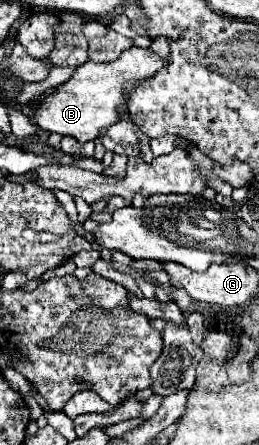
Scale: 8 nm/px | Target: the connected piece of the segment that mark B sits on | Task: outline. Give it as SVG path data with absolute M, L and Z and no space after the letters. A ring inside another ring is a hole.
M130 47L122 51L120 57L110 63L86 61L74 71L68 81L60 83L52 95L46 95L34 103L36 109L32 113L32 119L40 129L48 133L58 133L62 137L68 135L80 143L94 141L98 139L98 131L120 121L116 107L124 101L124 83L144 81L152 77L158 69L162 69L162 59L154 51L140 47Z

